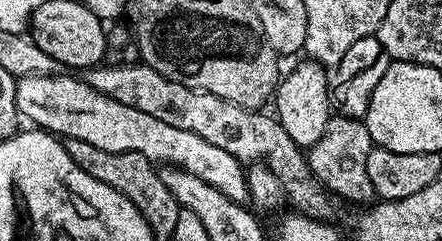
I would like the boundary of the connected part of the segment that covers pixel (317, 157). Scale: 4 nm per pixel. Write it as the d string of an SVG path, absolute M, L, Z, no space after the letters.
M329 117L319 140L307 151L308 167L324 189L337 199L368 204L374 195L370 175L366 172L366 156L370 156L374 143L370 132L359 118Z

